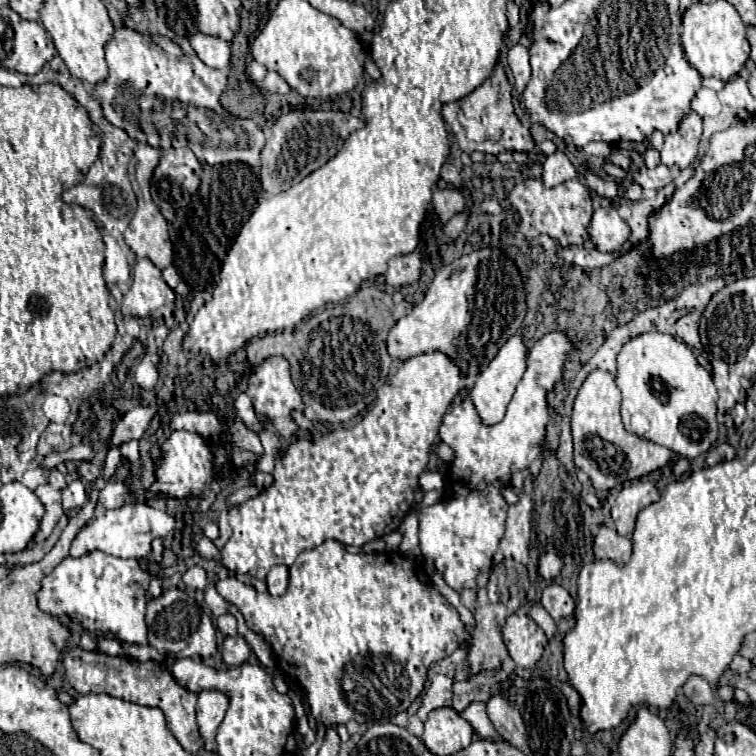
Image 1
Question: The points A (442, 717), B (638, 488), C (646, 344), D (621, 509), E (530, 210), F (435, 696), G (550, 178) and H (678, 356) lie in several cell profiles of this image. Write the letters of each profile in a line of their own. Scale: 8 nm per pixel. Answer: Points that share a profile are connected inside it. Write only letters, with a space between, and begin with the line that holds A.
A
B D
C H
E
F
G

